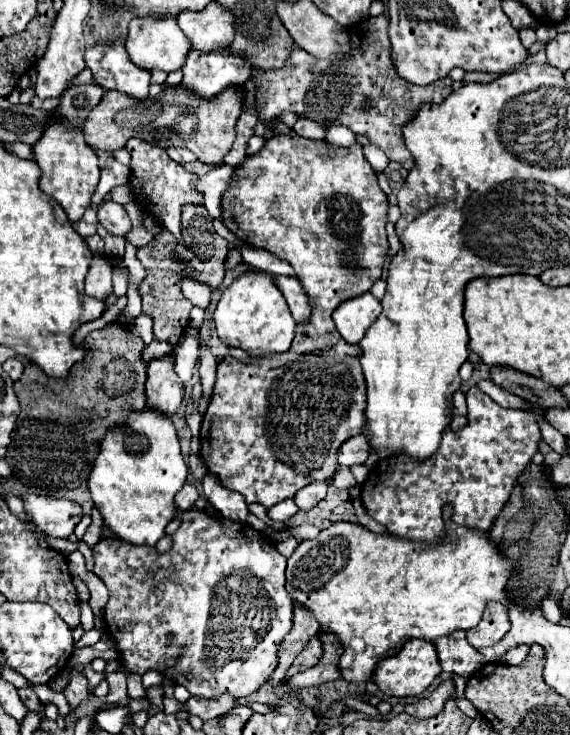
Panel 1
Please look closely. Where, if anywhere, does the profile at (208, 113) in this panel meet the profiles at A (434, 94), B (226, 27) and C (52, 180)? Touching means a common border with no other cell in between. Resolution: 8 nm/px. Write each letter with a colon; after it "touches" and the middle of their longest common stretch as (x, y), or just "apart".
A: touches (235, 124)
B: apart
C: touches (87, 143)

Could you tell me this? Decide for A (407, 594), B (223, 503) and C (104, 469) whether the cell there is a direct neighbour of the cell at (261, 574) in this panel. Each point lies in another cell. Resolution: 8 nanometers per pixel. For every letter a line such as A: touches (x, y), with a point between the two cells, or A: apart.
A: touches (285, 584)
B: touches (230, 519)
C: touches (136, 544)

